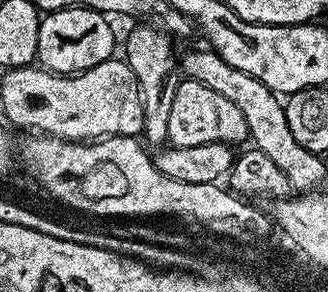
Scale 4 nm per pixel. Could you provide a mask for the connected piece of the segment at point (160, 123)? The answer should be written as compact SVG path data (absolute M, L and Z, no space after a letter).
M151 23L136 25L139 26L127 37L125 60L139 84L141 107L143 108L141 137L148 146L163 147L168 144L169 114L172 111L173 99L177 95L177 87L181 80L180 58L171 50L172 38L162 29Z

